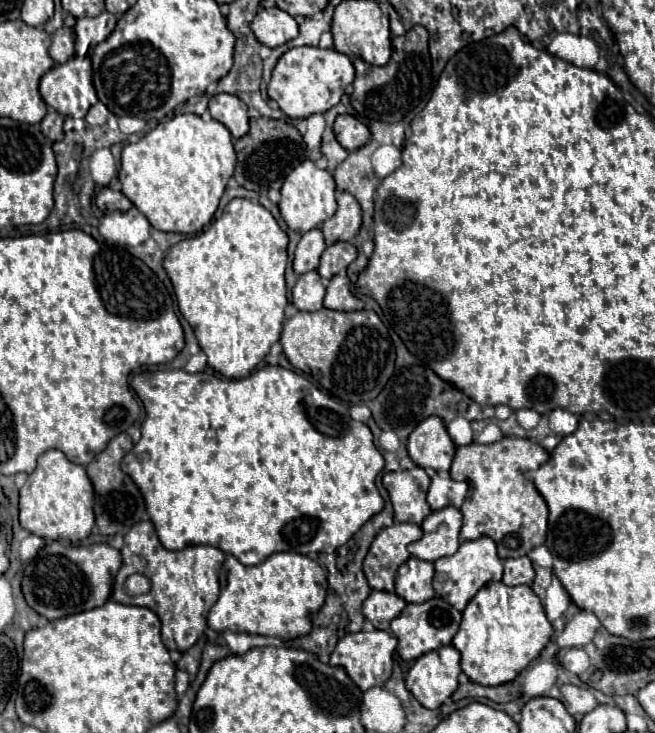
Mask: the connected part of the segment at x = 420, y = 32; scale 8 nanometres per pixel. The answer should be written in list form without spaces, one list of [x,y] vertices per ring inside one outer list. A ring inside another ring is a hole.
[[[412,26],[404,36],[392,38],[392,58],[386,66],[370,66],[360,58],[352,58],[356,68],[354,92],[350,96],[352,108],[364,120],[400,122],[410,110],[424,106],[430,100],[434,82],[430,72],[428,54],[428,30],[424,26]]]

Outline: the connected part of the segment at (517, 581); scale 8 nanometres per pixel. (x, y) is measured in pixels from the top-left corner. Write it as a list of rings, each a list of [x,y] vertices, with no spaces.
[[[528,556],[510,558],[504,560],[504,578],[502,582],[506,586],[520,586],[520,584],[532,584],[534,580],[534,568]]]

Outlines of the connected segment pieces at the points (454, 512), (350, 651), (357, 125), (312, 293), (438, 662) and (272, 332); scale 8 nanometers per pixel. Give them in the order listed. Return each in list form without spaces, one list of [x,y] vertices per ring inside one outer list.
[[[446,506],[442,510],[432,512],[422,522],[422,538],[408,546],[408,552],[414,558],[434,562],[442,556],[450,556],[460,546],[460,528],[462,528],[462,514],[454,506]]]
[[[360,630],[356,634],[346,634],[336,644],[336,650],[330,656],[330,664],[332,666],[342,666],[348,672],[348,676],[356,682],[356,686],[362,692],[366,692],[374,686],[384,686],[384,682],[390,678],[392,664],[394,664],[392,656],[394,656],[396,644],[398,644],[398,640],[386,630],[370,630],[370,632]]]
[[[342,114],[336,118],[334,122],[334,134],[336,140],[348,150],[358,150],[362,148],[368,140],[370,140],[370,130],[368,126],[364,126],[362,122],[358,122],[354,116],[350,114]]]
[[[308,272],[298,276],[296,286],[294,286],[294,306],[298,310],[304,312],[316,312],[322,308],[322,300],[324,300],[324,284],[322,278],[318,276],[318,272]]]
[[[442,646],[416,660],[406,676],[406,688],[430,710],[436,710],[458,688],[460,652],[454,646]]]
[[[234,198],[218,220],[214,220],[200,234],[174,244],[164,258],[164,270],[172,280],[180,314],[192,326],[202,352],[208,356],[208,366],[226,378],[248,376],[270,352],[270,346],[280,338],[284,308],[288,304],[284,282],[288,260],[286,246],[288,236],[278,226],[270,210],[266,210],[262,204]]]

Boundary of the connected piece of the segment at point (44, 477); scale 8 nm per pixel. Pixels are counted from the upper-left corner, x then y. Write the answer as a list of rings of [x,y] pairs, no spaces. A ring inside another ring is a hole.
[[[48,450],[38,458],[36,470],[20,488],[20,526],[40,538],[68,538],[80,542],[94,528],[94,488],[86,470],[72,464],[60,450]]]

